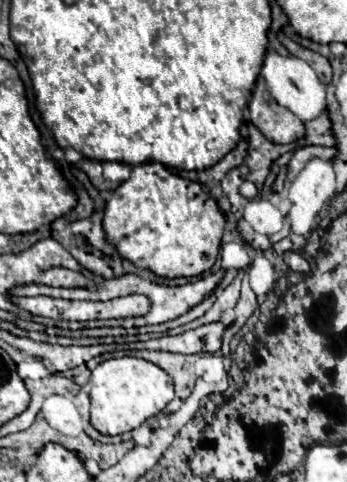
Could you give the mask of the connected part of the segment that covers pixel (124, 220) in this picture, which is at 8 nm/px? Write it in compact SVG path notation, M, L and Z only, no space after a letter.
M139 164L133 166L131 178L121 182L113 192L111 200L105 204L103 216L103 232L111 244L115 244L117 252L131 260L139 268L147 268L163 278L181 278L181 276L199 276L207 272L219 254L221 234L223 234L225 218L217 208L217 202L209 192L203 190L201 184L185 180L173 172L169 172L163 164Z

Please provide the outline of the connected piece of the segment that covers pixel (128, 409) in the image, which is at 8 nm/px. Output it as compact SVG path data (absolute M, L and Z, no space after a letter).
M113 358L101 362L91 372L91 426L101 434L123 434L147 418L157 416L173 400L173 380L159 366L141 358Z

